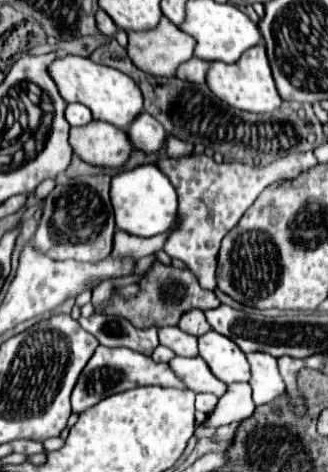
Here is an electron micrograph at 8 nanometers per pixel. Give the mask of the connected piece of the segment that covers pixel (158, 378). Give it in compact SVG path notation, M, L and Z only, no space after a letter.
M100 345L98 351L88 361L88 365L84 367L84 371L80 373L80 379L72 391L72 411L82 413L84 409L96 405L100 399L134 389L138 385L160 385L160 387L186 389L186 385L172 373L168 363L156 363L152 361L152 357L140 355L138 351L132 351L132 349L112 349L112 347Z

